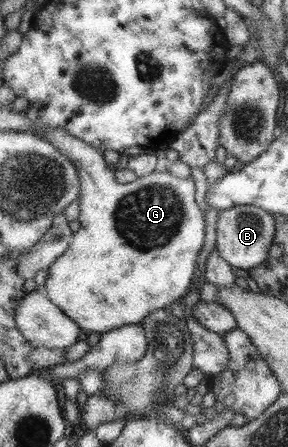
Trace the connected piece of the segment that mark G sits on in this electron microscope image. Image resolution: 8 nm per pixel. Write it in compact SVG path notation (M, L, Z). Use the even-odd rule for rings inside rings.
M46 129L46 131L42 131L42 138L53 143L54 147L57 147L58 150L74 163L74 166L76 166L78 170L78 177L80 178L80 193L78 197L80 201L80 213L78 219L81 226L79 230L74 233L68 250L48 267L49 274L44 285L47 289L47 296L54 302L54 305L64 311L71 320L74 320L85 333L96 332L98 335L101 335L117 327L140 324L142 320L146 318L146 315L152 313L152 311L166 308L183 298L191 286L190 283L192 283L196 271L196 260L198 260L203 243L205 242L205 216L194 198L194 195L196 195L194 178L192 176L188 178L176 177L167 169L166 171L154 170L148 175L139 178L136 177L136 180L130 183L118 183L115 177L115 169L109 167L106 161L104 161L103 152L94 149L94 147L90 147L88 143L84 143L81 139L76 139L76 137L68 135L68 131L62 129Z

